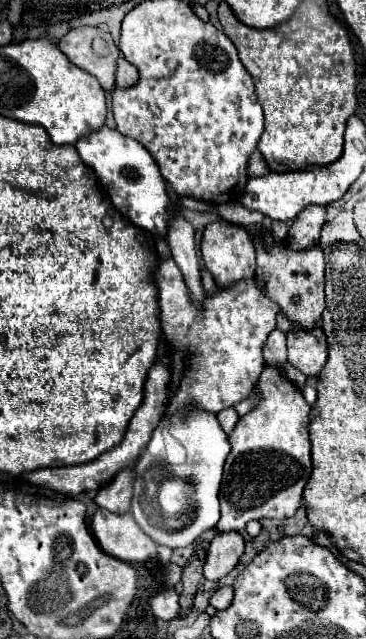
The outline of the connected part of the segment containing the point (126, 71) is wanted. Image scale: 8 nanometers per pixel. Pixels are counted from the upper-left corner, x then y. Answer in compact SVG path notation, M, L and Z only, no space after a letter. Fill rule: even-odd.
M119 56L117 58L115 78L117 78L117 86L133 86L137 82L139 74L137 74L137 68L135 66L129 66L129 62L125 62L125 58Z

